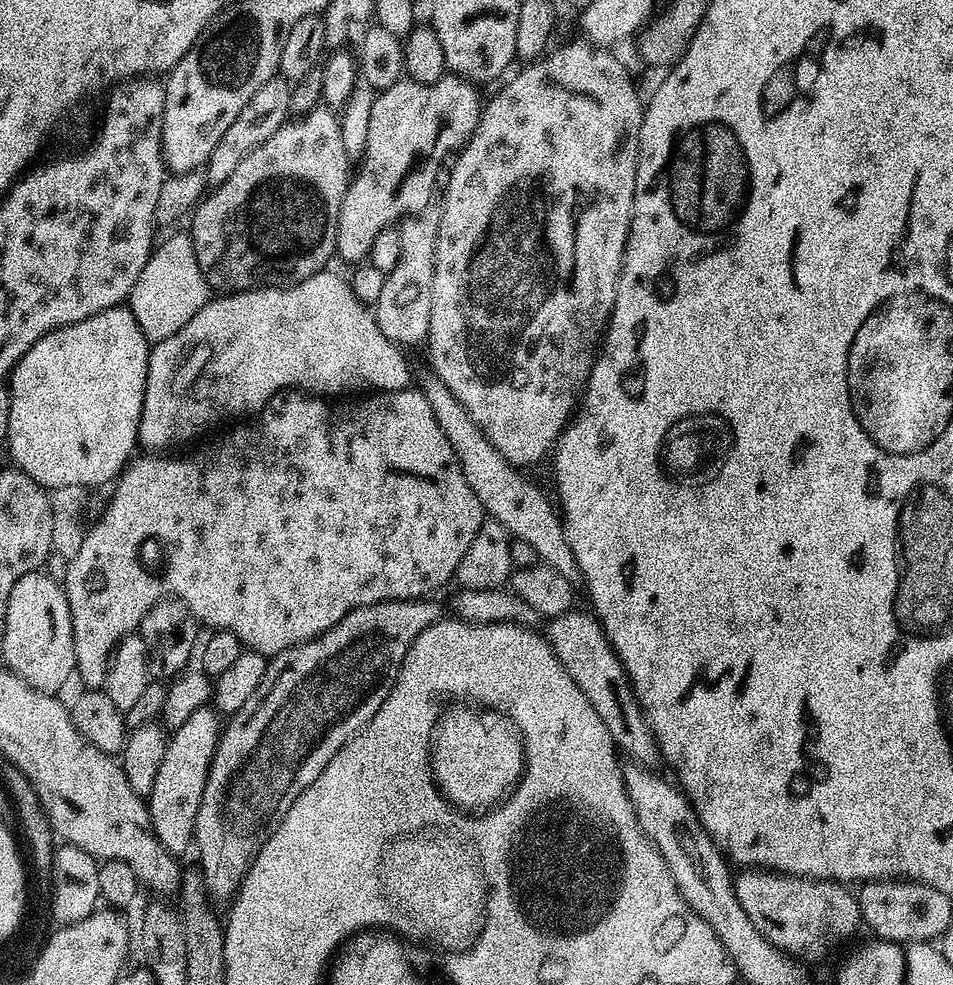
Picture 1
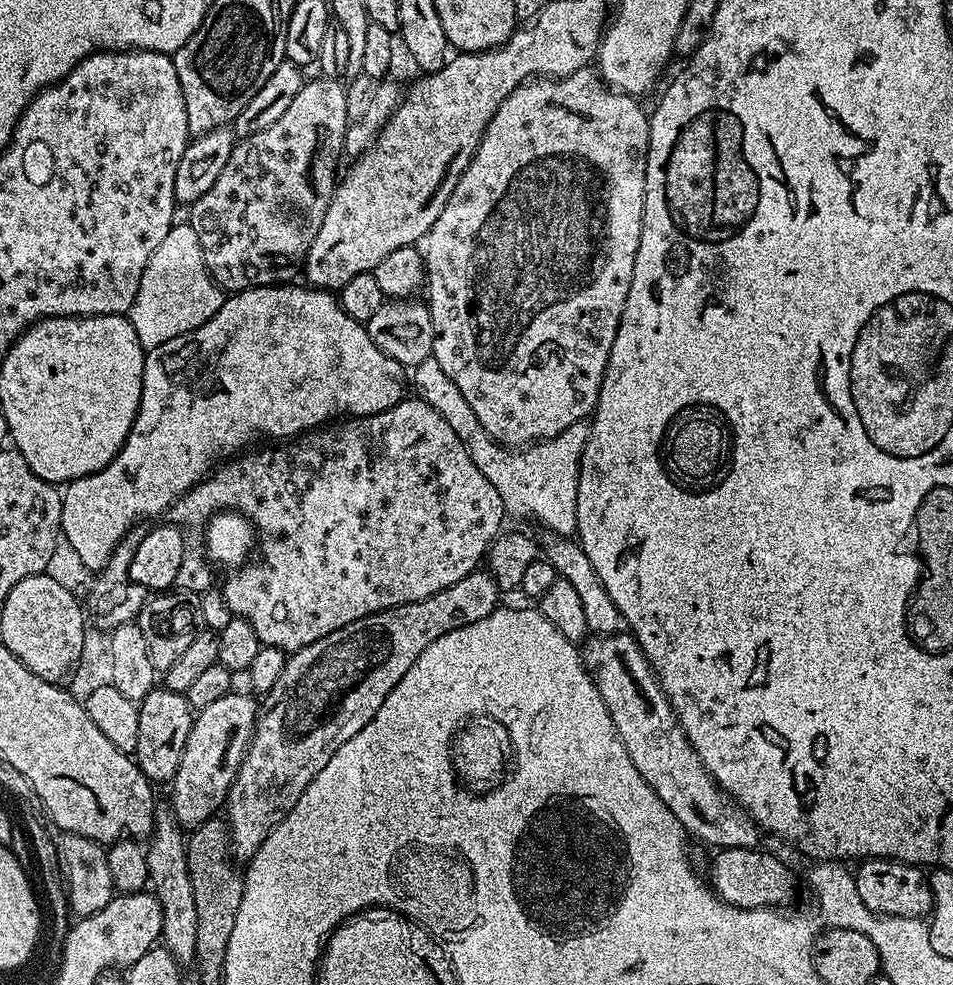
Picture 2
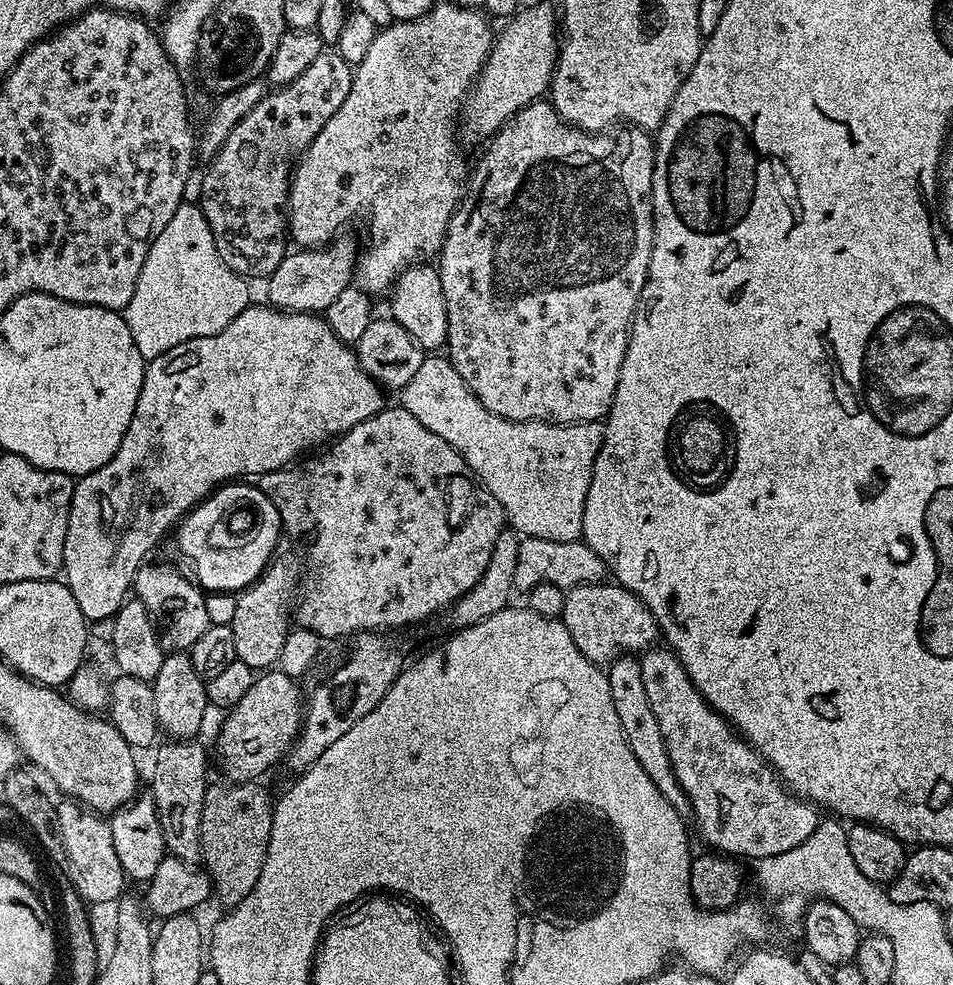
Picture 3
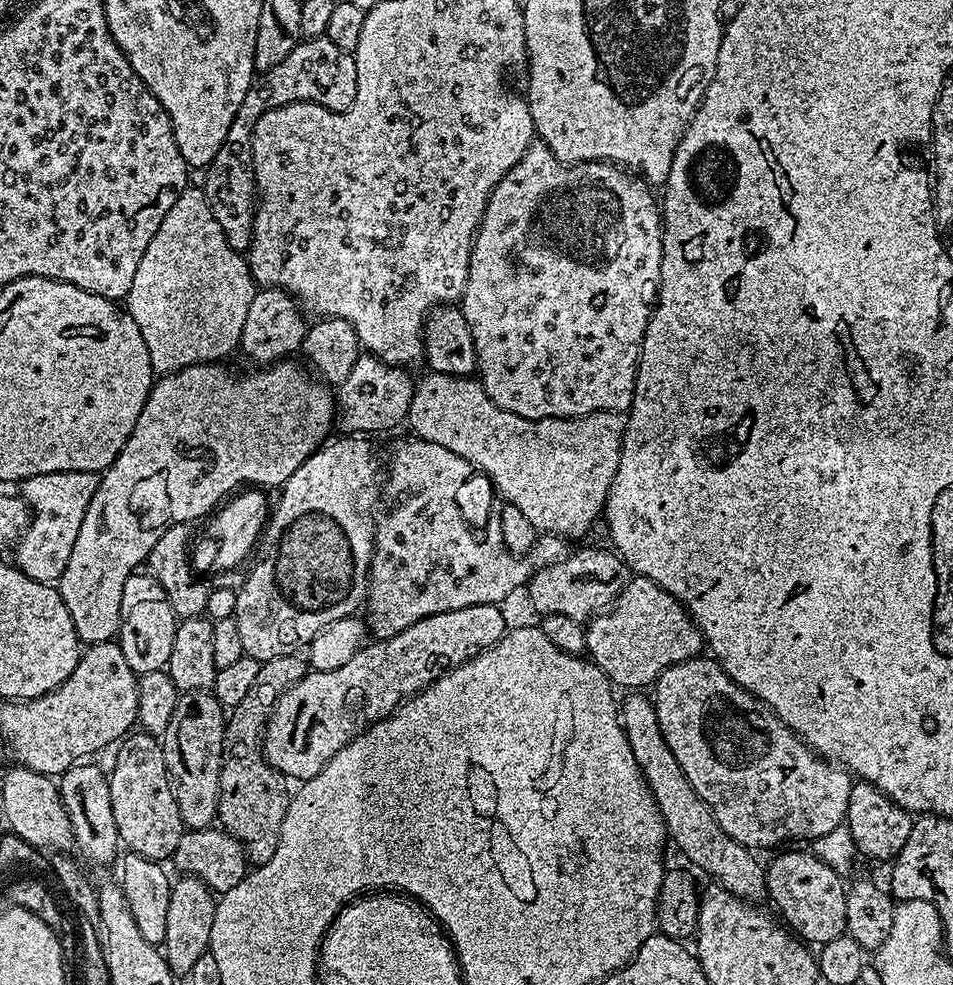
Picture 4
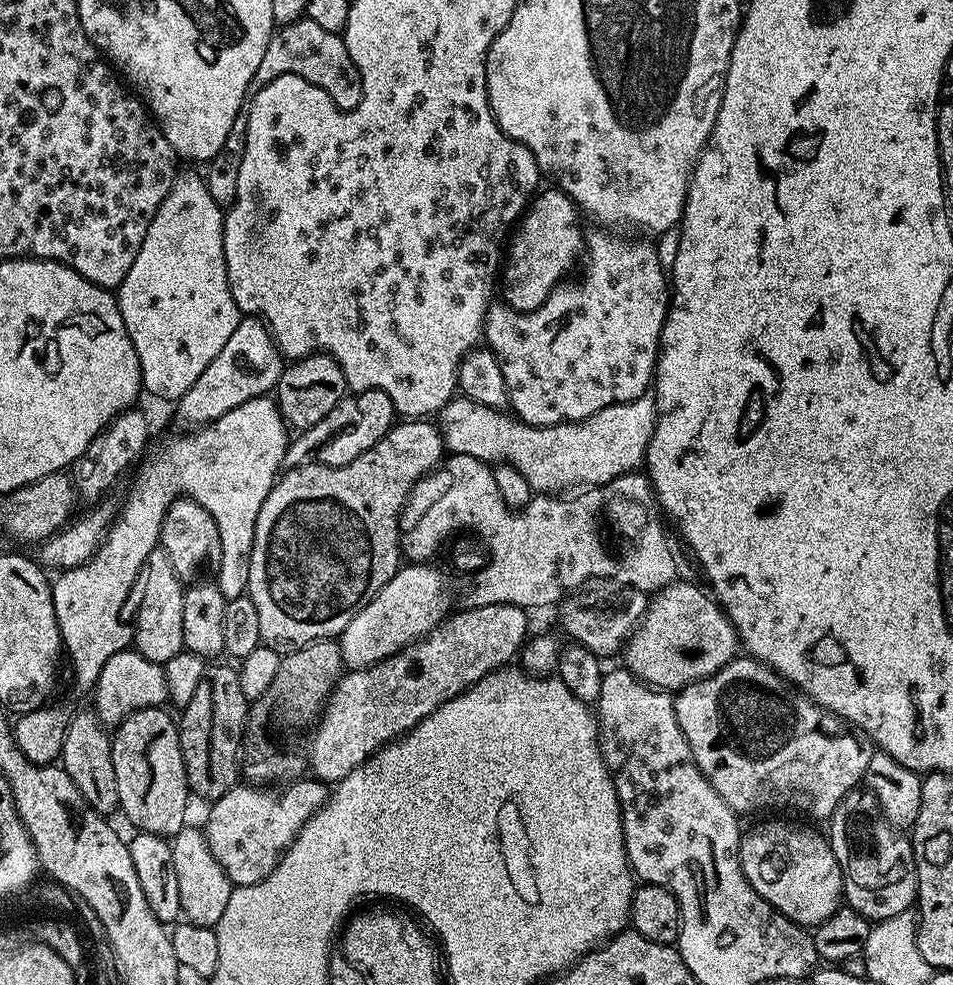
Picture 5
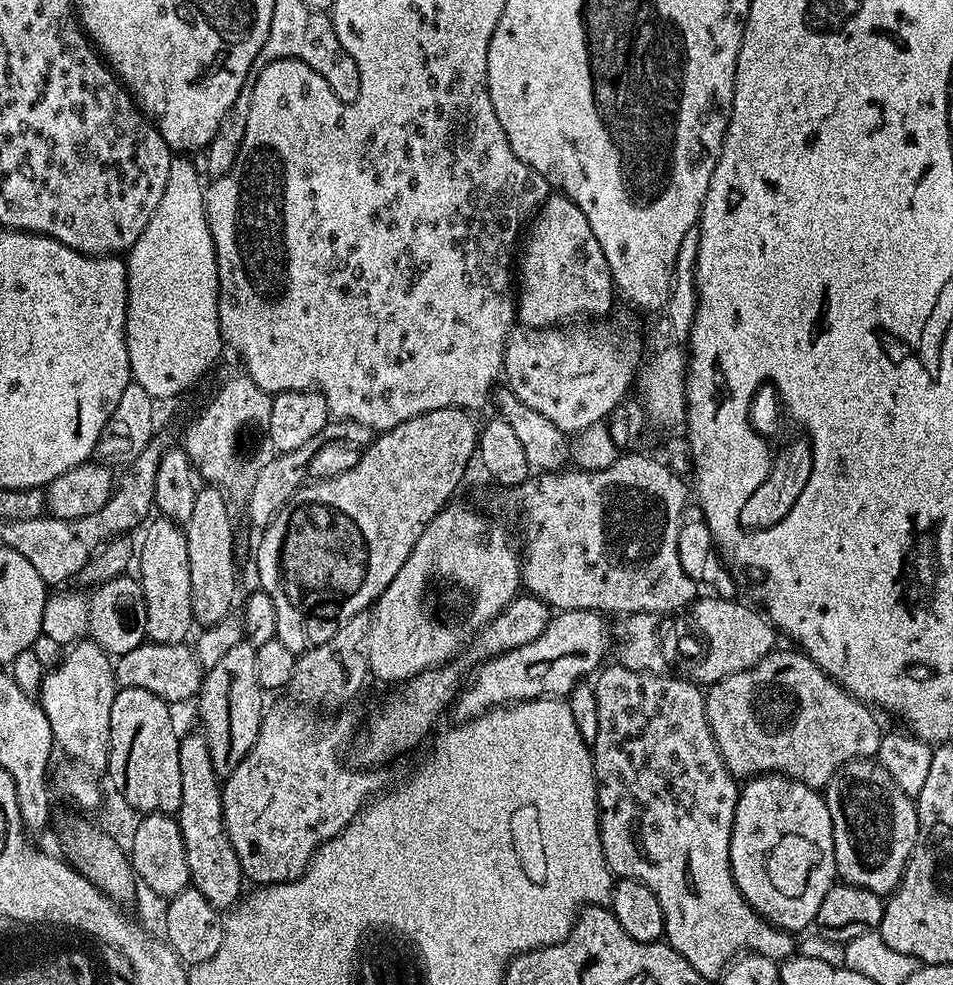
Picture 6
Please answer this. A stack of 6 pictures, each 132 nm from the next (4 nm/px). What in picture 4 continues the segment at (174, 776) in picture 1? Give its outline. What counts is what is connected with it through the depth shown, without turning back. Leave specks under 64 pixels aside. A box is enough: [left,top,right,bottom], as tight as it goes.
[262,605,505,782]

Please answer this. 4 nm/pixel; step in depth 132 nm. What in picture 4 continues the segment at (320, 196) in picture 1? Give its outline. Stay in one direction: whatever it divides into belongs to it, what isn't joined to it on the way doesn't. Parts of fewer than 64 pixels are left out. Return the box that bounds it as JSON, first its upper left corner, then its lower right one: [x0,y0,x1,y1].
[203,38,357,253]

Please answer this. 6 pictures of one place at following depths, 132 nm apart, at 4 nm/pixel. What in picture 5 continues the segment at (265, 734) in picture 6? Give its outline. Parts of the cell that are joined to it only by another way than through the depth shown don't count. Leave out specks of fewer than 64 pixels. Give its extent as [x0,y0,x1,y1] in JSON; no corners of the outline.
[202,778,330,886]

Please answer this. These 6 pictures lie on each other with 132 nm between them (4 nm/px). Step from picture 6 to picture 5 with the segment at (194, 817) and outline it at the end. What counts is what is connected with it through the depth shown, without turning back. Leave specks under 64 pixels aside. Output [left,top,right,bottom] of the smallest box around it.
[170,826,234,928]

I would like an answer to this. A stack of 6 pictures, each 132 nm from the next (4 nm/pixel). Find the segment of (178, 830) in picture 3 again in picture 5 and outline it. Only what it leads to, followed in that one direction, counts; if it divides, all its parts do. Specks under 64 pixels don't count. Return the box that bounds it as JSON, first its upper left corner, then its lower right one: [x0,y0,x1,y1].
[179,664,250,802]

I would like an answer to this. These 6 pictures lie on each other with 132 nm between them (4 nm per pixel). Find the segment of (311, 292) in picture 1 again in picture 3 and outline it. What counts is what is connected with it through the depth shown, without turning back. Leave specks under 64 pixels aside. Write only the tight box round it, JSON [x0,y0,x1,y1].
[62,306,385,621]

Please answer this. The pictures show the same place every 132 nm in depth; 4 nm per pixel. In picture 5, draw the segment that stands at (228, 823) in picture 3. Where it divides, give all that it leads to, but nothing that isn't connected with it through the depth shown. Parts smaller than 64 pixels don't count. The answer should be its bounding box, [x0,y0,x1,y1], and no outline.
[242,639,346,786]

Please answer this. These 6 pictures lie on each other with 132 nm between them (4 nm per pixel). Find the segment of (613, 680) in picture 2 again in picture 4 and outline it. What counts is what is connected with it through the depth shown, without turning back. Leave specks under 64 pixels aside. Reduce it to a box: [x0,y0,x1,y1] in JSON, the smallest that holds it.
[650,655,854,850]

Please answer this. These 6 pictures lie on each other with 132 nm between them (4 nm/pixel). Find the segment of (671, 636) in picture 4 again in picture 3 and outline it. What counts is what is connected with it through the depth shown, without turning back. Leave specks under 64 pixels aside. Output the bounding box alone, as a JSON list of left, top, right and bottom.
[559,582,660,666]

